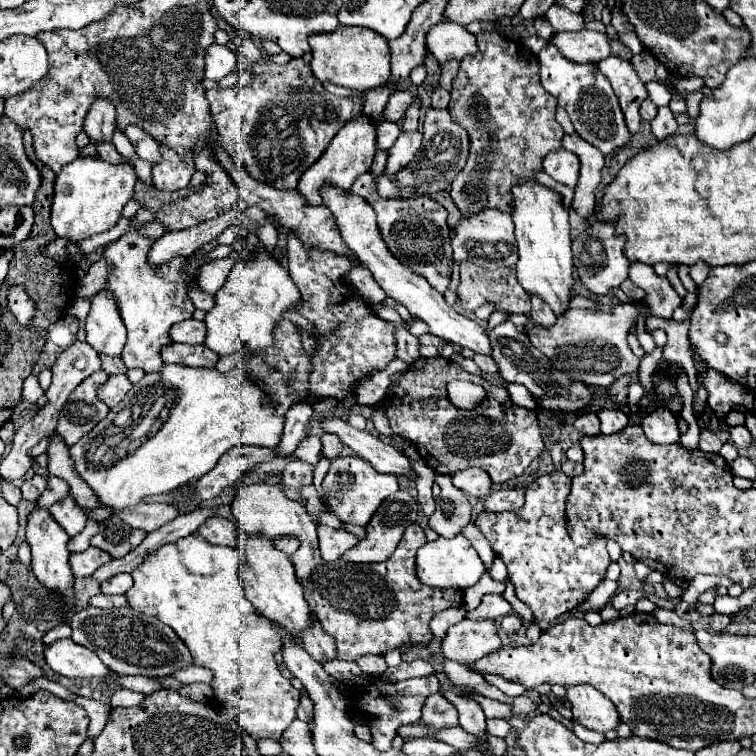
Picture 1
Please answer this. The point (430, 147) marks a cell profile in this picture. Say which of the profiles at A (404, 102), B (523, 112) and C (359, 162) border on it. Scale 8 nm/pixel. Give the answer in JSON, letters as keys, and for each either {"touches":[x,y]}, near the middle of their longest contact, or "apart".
{"A":"apart","B":{"touches":[469,140]},"C":"apart"}

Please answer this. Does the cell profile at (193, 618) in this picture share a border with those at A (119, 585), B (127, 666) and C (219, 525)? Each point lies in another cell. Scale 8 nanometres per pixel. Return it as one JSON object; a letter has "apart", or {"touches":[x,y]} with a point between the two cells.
{"A":{"touches":[132,584]},"B":{"touches":[166,625]},"C":{"touches":[215,543]}}

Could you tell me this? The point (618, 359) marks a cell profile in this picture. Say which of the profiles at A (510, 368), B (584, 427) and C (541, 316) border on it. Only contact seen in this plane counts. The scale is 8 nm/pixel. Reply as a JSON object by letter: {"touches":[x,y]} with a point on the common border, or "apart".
{"A":{"touches":[551,360]},"B":"apart","C":{"touches":[542,325]}}

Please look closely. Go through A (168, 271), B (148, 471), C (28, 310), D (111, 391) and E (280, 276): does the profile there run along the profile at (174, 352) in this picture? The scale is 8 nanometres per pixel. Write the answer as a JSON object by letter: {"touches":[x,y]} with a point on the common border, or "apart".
{"A":{"touches":[160,352]},"B":{"touches":[189,365]},"C":"apart","D":"apart","E":{"touches":[212,349]}}

